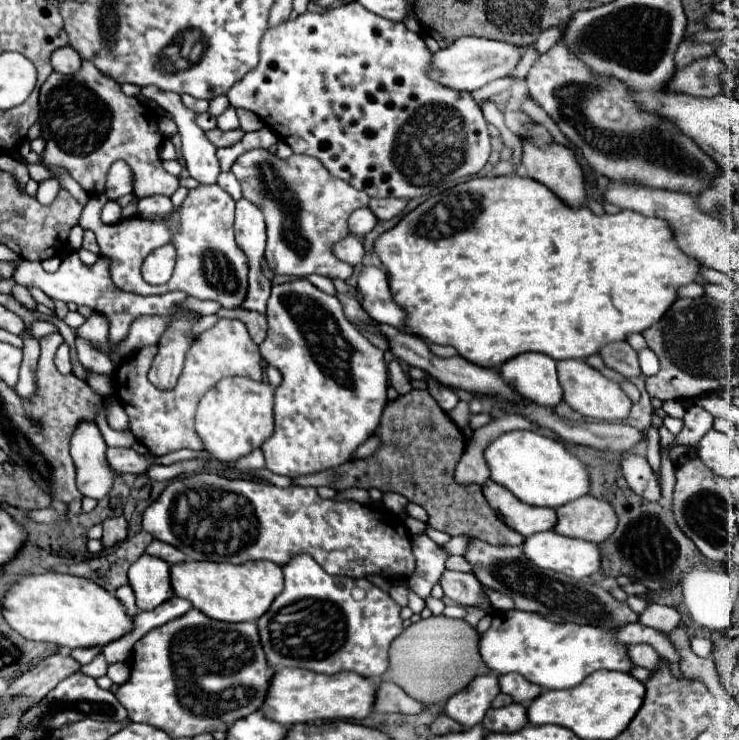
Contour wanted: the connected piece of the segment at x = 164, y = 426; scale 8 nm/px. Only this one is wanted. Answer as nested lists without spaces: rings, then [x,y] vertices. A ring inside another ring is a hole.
[[[221,318],[215,326],[211,326],[199,336],[199,342],[195,342],[195,346],[191,348],[191,354],[187,356],[183,372],[173,390],[159,390],[149,382],[147,372],[151,368],[153,356],[155,346],[141,348],[129,362],[117,366],[117,370],[113,372],[113,380],[115,380],[115,396],[125,404],[123,408],[129,416],[131,432],[135,434],[137,442],[147,446],[155,456],[163,456],[181,448],[203,450],[203,442],[195,432],[195,410],[201,396],[219,378],[225,376],[249,376],[255,380],[263,378],[259,346],[251,342],[251,336],[241,320]]]

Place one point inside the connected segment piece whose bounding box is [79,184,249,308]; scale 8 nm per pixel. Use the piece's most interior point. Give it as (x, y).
(209, 265)

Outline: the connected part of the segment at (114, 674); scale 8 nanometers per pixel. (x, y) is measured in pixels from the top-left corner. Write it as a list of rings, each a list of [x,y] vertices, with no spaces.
[[[125,662],[111,664],[109,670],[107,670],[107,676],[109,676],[109,678],[113,680],[113,684],[117,684],[117,686],[121,686],[123,682],[127,682],[129,674],[131,674],[131,670],[129,670],[129,666],[127,666]]]

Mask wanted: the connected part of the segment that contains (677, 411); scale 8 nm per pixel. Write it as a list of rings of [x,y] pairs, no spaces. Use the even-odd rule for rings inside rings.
[[[665,400],[662,402],[661,408],[668,416],[678,419],[682,419],[686,412],[681,400]]]

